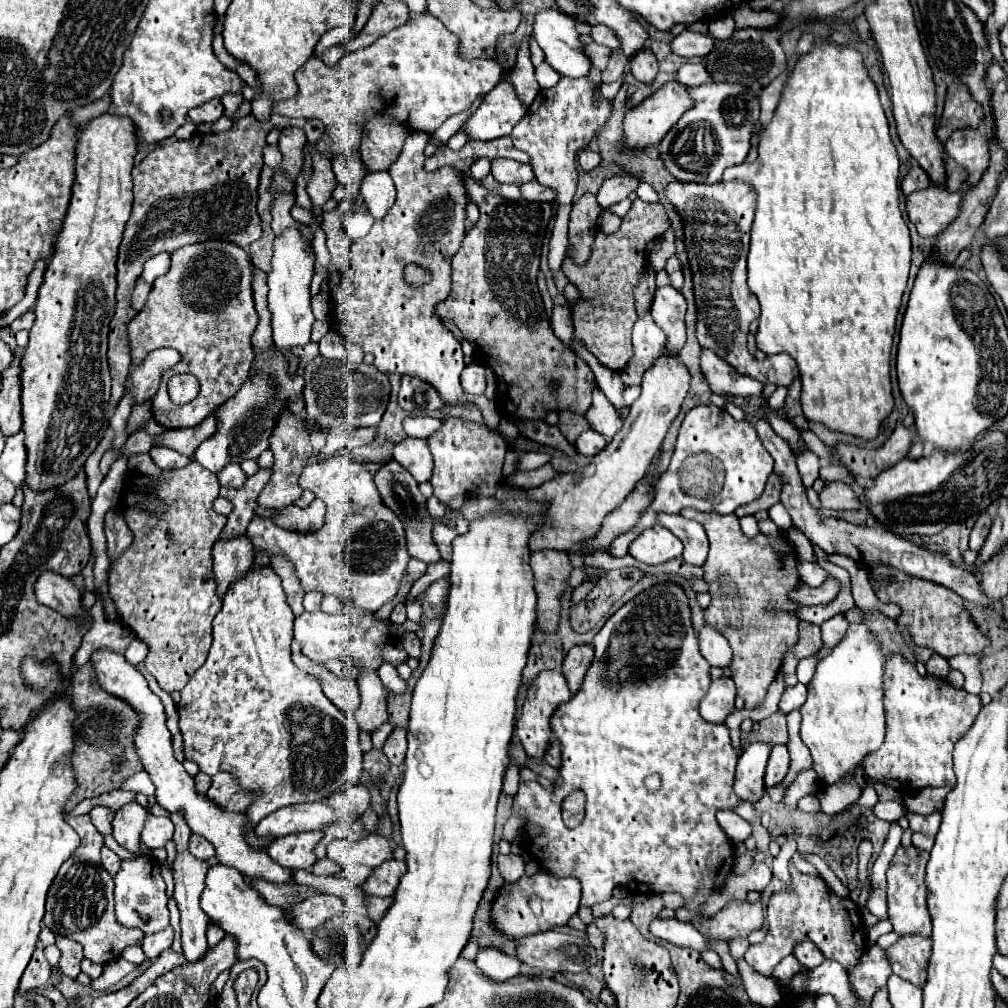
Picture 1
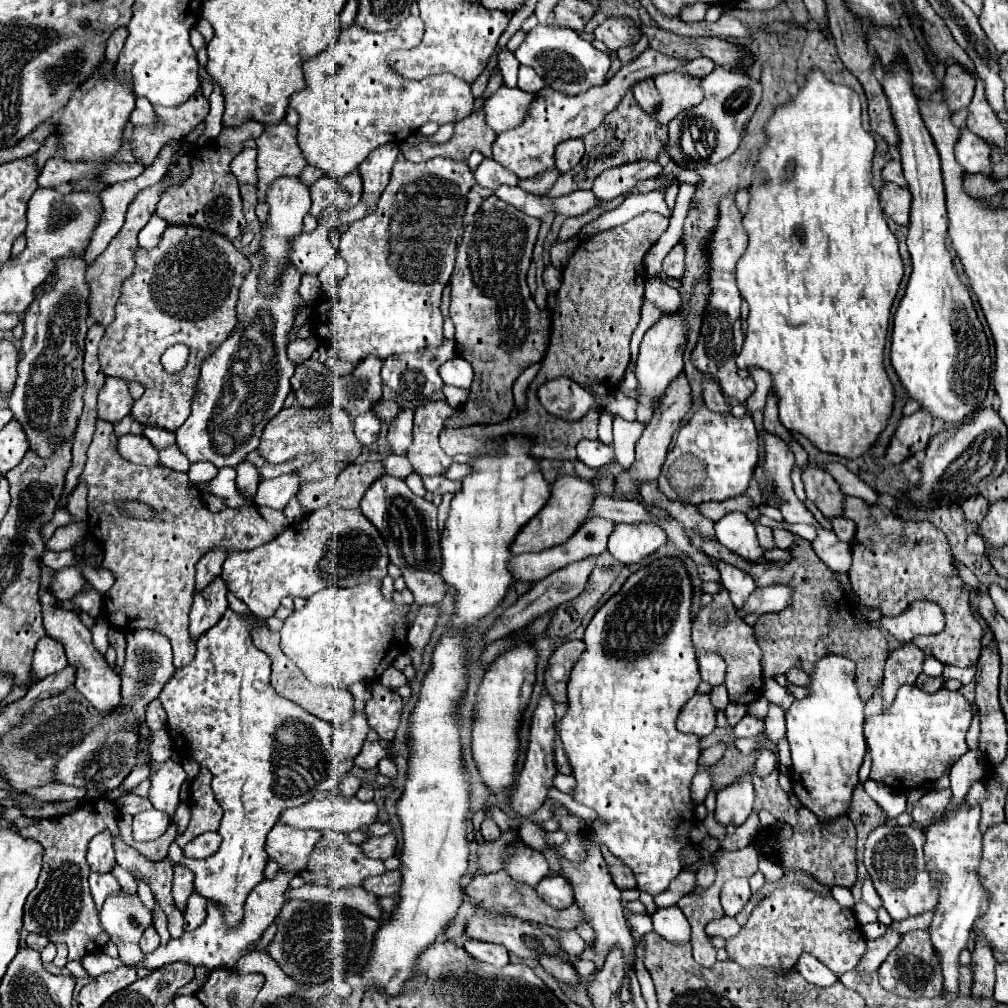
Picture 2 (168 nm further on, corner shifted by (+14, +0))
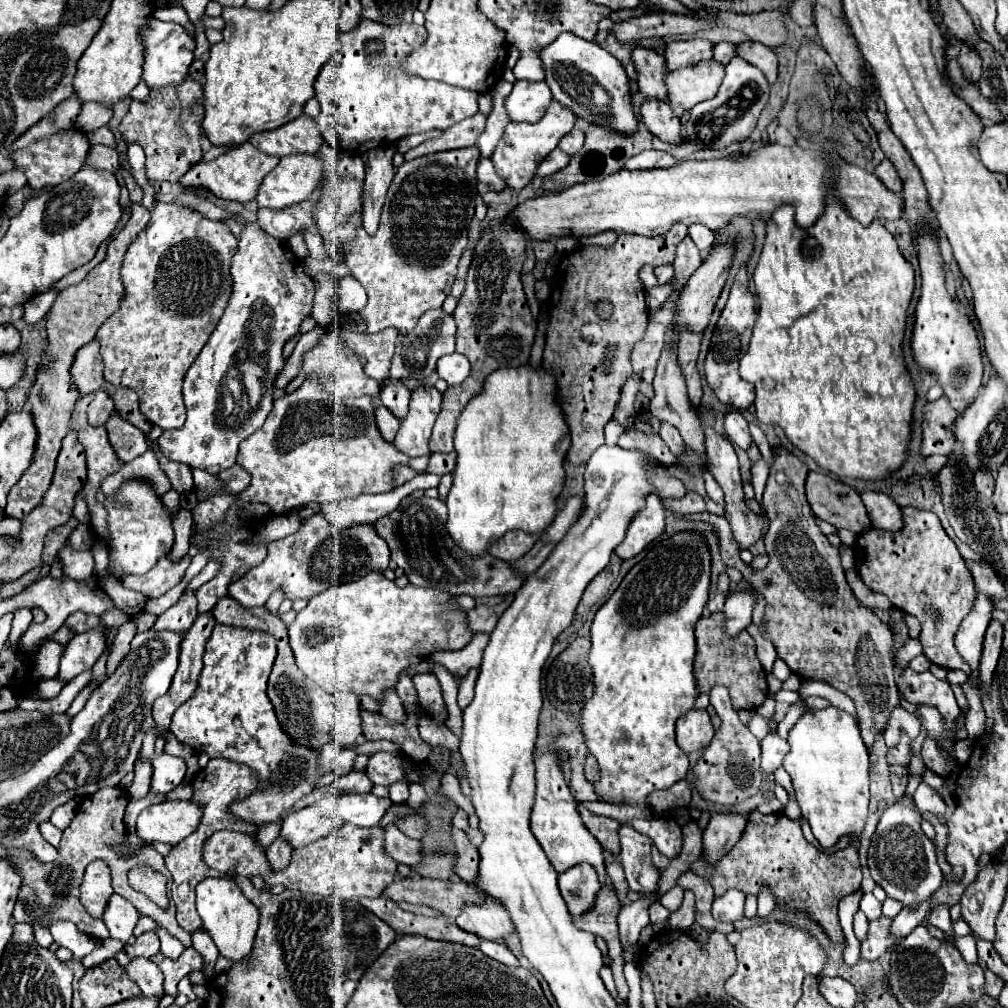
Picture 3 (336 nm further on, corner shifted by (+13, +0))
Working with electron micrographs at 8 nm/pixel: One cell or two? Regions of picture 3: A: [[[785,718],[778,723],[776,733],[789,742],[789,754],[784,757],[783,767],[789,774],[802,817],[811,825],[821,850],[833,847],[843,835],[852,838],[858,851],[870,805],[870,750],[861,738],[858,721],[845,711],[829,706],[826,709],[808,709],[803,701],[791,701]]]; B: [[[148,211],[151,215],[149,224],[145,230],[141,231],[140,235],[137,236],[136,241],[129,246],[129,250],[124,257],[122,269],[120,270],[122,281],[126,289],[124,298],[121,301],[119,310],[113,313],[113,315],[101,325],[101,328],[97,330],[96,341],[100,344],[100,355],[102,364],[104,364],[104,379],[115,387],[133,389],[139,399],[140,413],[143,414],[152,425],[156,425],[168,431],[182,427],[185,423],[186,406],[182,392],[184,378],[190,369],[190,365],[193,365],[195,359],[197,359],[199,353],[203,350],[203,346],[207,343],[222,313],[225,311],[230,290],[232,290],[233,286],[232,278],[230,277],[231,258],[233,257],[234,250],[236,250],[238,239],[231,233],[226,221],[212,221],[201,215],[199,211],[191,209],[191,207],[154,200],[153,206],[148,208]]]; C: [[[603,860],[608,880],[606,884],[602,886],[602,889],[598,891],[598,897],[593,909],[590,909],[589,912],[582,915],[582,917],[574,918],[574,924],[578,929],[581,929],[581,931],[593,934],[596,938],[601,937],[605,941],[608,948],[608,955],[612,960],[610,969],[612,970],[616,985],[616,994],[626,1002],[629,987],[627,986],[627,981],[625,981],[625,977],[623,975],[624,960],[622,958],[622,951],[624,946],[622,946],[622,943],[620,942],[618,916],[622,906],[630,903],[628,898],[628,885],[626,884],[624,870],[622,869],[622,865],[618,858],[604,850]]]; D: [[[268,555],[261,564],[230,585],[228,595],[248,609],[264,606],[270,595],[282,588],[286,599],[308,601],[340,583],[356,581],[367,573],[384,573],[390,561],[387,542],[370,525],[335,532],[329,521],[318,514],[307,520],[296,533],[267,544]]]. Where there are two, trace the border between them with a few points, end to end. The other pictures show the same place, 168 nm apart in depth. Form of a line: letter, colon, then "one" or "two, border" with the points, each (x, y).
A: two, border (808, 710), (787, 730), (786, 738)
B: one
C: two, border (608, 879), (616, 892), (622, 905)
D: one

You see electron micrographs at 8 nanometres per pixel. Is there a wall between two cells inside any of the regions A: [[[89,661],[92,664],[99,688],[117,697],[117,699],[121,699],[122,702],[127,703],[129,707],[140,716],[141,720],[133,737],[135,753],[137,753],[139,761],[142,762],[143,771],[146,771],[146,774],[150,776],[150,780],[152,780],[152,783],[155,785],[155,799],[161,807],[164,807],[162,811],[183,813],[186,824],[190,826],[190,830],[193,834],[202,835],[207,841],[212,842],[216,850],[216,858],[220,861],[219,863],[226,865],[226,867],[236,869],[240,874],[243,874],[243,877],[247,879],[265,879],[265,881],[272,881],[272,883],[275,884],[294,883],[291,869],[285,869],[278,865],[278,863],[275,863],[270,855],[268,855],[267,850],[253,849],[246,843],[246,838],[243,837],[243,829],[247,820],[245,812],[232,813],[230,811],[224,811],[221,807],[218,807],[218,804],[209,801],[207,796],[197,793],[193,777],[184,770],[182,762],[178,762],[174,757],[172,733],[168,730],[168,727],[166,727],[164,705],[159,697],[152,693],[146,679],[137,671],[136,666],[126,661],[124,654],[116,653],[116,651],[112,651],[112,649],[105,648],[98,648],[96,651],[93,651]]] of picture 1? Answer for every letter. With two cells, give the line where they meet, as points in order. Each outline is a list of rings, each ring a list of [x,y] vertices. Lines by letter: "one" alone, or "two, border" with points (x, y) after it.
A: one

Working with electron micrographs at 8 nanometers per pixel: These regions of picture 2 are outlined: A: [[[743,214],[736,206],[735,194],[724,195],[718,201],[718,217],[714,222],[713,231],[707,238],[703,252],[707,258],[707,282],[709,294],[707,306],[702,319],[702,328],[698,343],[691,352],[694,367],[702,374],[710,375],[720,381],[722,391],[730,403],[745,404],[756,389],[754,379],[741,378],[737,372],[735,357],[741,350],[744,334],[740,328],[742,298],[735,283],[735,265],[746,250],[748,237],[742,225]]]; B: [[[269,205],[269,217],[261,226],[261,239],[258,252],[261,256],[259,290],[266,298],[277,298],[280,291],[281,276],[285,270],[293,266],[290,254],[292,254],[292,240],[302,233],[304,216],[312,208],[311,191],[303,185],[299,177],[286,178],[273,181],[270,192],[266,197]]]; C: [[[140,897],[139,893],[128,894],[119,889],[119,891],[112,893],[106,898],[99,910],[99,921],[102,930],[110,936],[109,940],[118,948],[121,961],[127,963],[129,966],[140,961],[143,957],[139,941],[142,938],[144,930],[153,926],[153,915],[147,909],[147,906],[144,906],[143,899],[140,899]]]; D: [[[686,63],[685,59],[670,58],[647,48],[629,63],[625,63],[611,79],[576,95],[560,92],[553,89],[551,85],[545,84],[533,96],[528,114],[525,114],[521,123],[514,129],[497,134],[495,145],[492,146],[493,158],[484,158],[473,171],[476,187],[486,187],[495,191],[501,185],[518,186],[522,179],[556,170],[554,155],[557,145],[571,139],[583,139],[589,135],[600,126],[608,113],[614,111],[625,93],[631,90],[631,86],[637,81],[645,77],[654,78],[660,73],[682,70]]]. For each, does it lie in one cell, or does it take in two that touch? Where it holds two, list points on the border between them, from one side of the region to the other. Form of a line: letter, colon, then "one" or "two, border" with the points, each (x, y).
A: one
B: one
C: one
D: two, border (493, 157), (499, 164), (511, 170), (521, 179)

